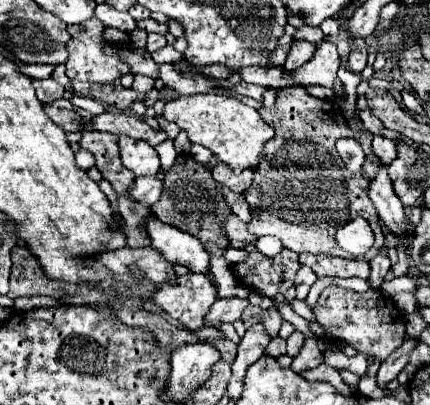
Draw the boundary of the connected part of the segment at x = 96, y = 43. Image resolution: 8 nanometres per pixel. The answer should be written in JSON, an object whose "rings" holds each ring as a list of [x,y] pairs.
{"rings":[[[95,16],[81,22],[81,24],[73,24],[69,26],[69,60],[67,60],[67,76],[69,80],[81,80],[81,82],[115,82],[117,78],[121,78],[123,74],[129,74],[131,68],[117,56],[117,54],[105,54],[103,46],[107,46],[109,42],[103,38],[107,26],[103,26],[101,20],[97,20]]]}

